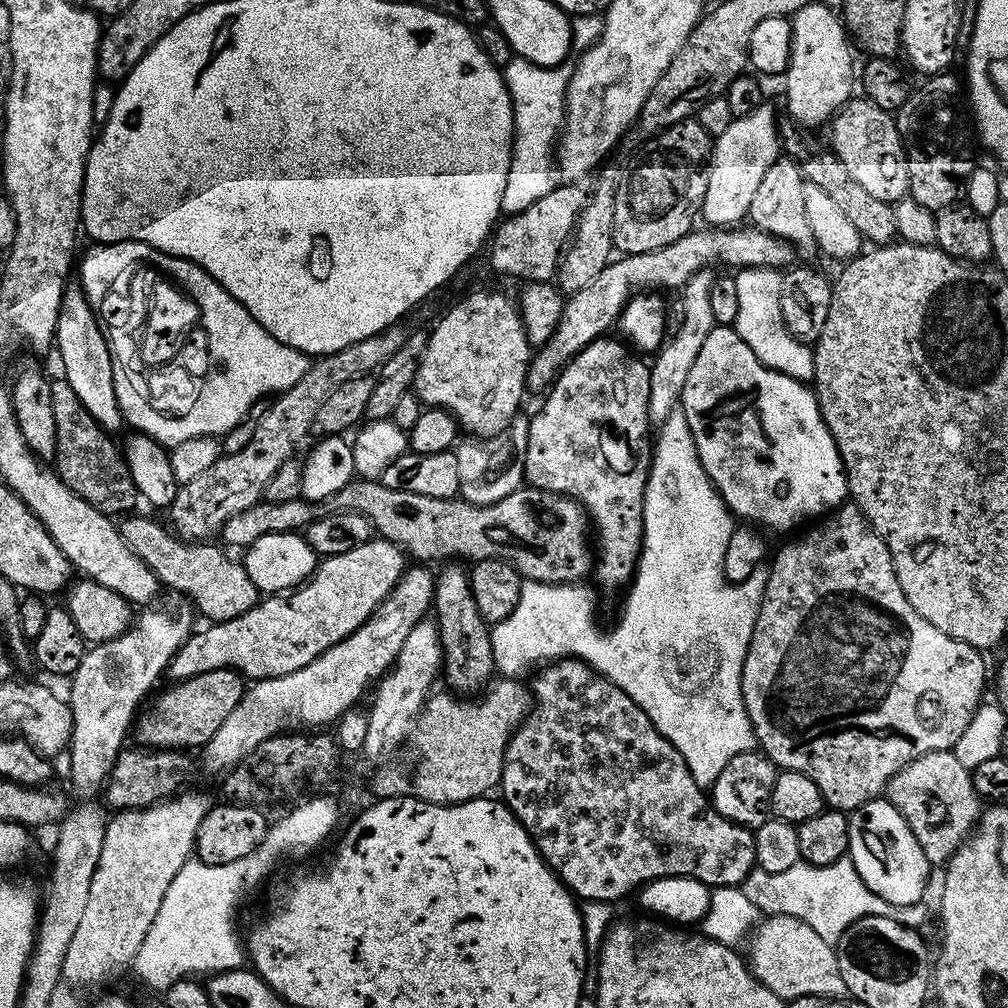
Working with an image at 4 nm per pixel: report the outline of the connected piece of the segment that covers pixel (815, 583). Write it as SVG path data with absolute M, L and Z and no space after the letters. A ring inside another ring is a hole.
M845 502L812 526L805 536L786 545L773 558L772 564L770 560L766 590L742 672L742 694L752 729L756 731L759 751L770 757L777 769L806 774L806 778L810 778L820 788L829 809L848 814L853 808L861 808L868 800L877 799L885 791L888 777L902 770L902 766L922 758L922 754L955 749L958 738L962 738L966 726L970 726L970 718L974 718L977 708L985 699L984 660L980 657L983 656L981 649L958 638L950 638L950 634L938 630L938 626L928 622L910 604L898 580L887 542L872 531L857 504Z

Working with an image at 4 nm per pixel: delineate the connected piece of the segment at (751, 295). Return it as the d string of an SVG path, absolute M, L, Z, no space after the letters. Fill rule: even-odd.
M741 268L735 273L736 289L738 290L738 318L735 322L735 329L741 338L754 350L756 357L764 363L767 368L778 370L782 374L794 377L795 380L805 382L811 381L815 374L813 349L795 340L786 330L786 322L782 322L782 306L778 306L778 298L782 295L781 273L775 268Z

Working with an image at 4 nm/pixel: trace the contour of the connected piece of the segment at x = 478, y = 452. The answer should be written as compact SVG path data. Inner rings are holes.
M518 414L512 419L504 435L495 442L485 442L479 438L468 438L455 445L458 458L459 495L472 504L494 504L506 498L506 494L514 494L525 483L524 455L528 449L529 417Z

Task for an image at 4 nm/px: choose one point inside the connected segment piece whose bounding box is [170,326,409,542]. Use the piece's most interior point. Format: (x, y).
(237, 482)

